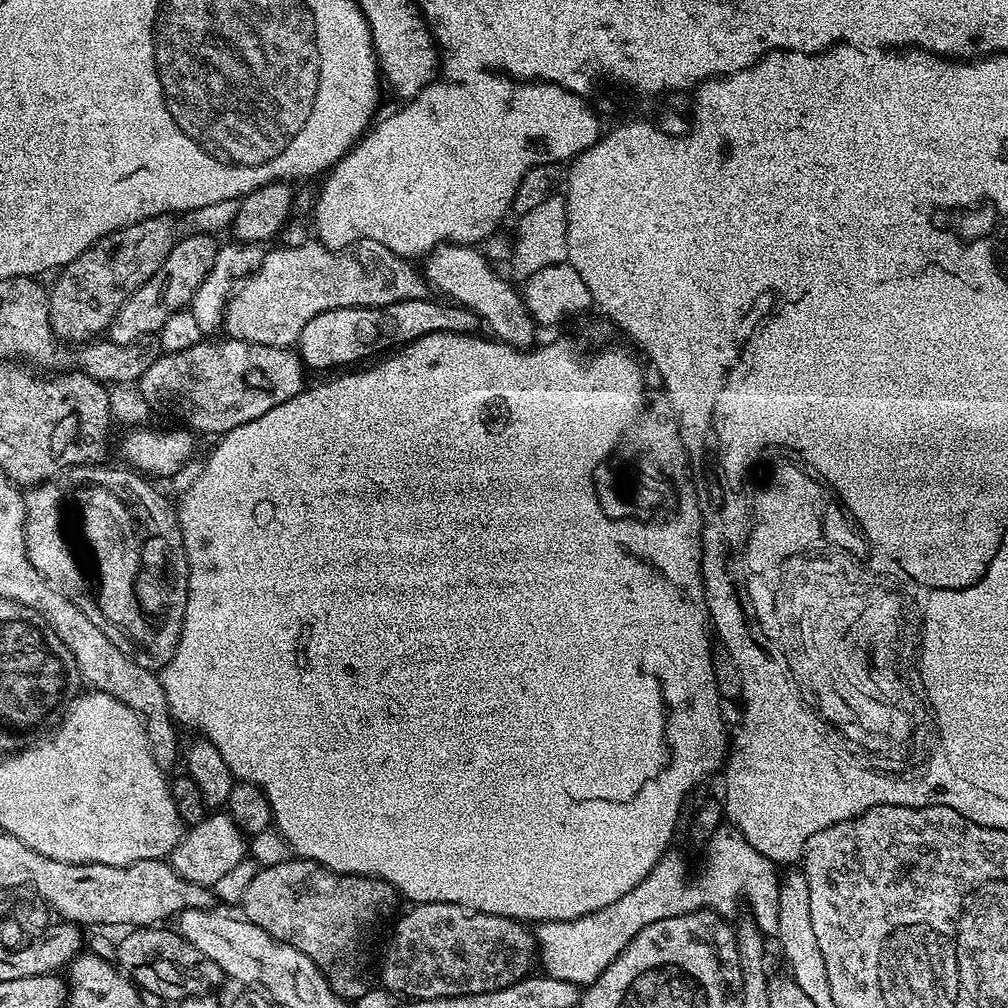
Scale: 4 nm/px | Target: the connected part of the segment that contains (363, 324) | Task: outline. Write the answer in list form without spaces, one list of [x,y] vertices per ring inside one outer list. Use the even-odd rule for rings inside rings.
[[[429,298],[429,299],[424,299],[424,300],[416,300],[416,301],[402,300],[400,302],[394,302],[393,305],[386,305],[386,307],[384,307],[384,308],[342,308],[342,309],[332,309],[332,310],[326,310],[324,313],[318,314],[316,317],[311,318],[310,321],[306,322],[306,326],[303,327],[300,339],[298,341],[298,351],[299,351],[301,360],[304,361],[305,369],[312,370],[312,368],[340,368],[340,369],[336,369],[336,370],[344,370],[344,369],[347,369],[349,366],[356,366],[356,365],[359,365],[361,362],[364,362],[364,361],[360,361],[359,362],[359,360],[364,360],[364,359],[367,358],[367,356],[376,356],[377,355],[376,357],[379,357],[381,354],[388,354],[388,353],[391,353],[393,350],[399,350],[399,349],[403,348],[405,344],[413,344],[415,340],[417,340],[418,338],[422,338],[426,334],[434,334],[435,332],[463,332],[465,334],[475,333],[477,331],[476,324],[478,325],[478,317],[477,317],[477,314],[476,314],[476,312],[474,310],[470,310],[469,308],[464,307],[464,305],[458,304],[458,303],[455,303],[455,302],[445,302],[443,299],[440,299],[440,298]]]

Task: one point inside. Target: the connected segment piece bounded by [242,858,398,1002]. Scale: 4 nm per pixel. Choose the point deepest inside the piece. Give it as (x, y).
(326, 915)

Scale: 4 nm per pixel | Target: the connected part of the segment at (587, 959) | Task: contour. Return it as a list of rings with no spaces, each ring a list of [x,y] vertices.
[[[716,831],[712,839],[707,842],[708,853],[704,856],[704,869],[701,870],[700,876],[694,877],[693,880],[688,880],[688,868],[684,865],[683,858],[672,850],[652,867],[650,874],[646,874],[646,878],[642,878],[642,882],[638,882],[634,890],[630,890],[630,894],[622,894],[618,902],[610,902],[610,906],[596,910],[594,914],[586,914],[582,918],[539,921],[535,925],[534,935],[538,949],[538,964],[539,967],[544,967],[541,968],[543,975],[577,986],[587,986],[600,977],[602,970],[606,970],[606,966],[610,966],[610,962],[614,962],[614,958],[618,958],[622,950],[626,950],[628,943],[646,926],[650,926],[650,922],[662,922],[662,918],[674,918],[678,914],[705,910],[711,910],[721,917],[728,918],[728,915],[735,910],[740,898],[745,898],[748,902],[752,910],[751,917],[759,926],[760,931],[766,936],[777,935],[781,883],[779,869],[772,860],[758,854],[752,846],[745,842],[740,832],[727,831]]]

